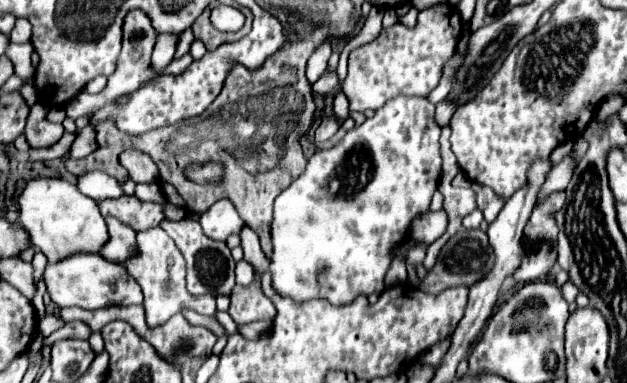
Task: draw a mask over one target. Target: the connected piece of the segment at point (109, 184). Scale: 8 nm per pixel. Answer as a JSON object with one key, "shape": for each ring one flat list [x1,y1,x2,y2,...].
{"shape":[[92,172,76,178,76,186,90,198,94,200,104,200,104,198,120,198,122,190,118,182,110,176,104,176,102,172]]}

